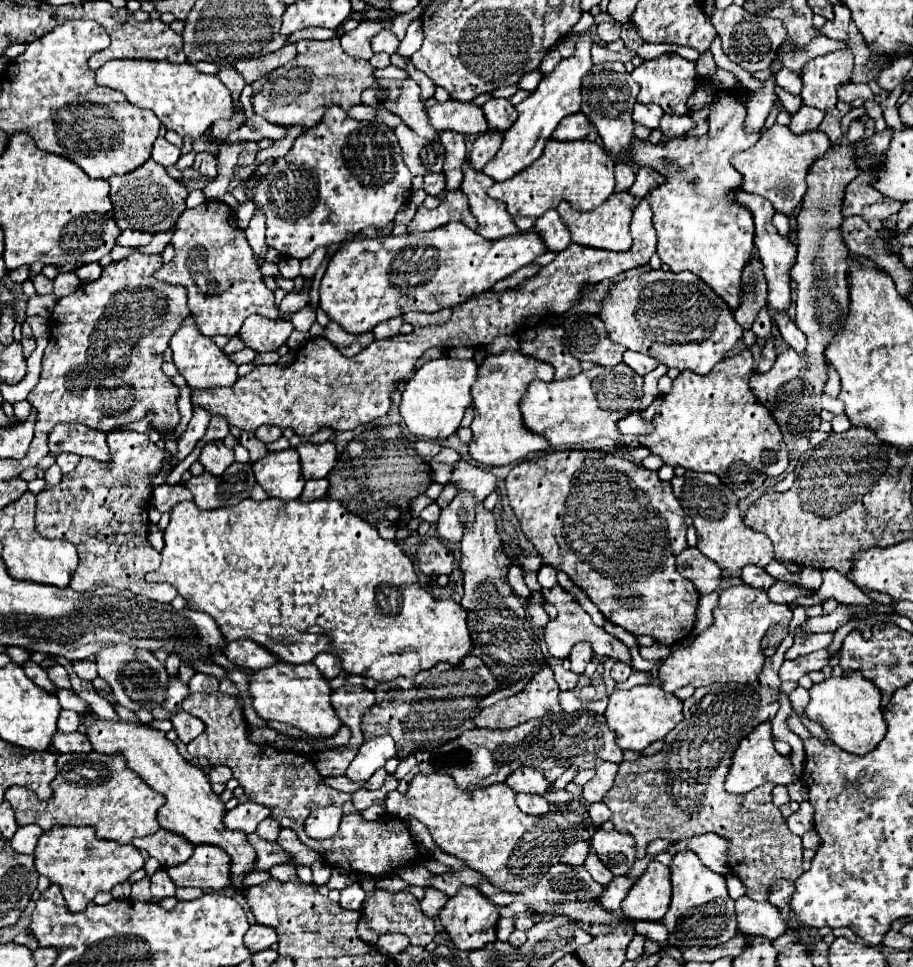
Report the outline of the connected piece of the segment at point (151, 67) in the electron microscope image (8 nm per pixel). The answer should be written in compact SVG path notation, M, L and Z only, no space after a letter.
M109 60L97 70L97 84L119 90L131 104L139 108L153 110L161 124L179 136L189 134L199 138L215 120L227 120L235 112L227 86L217 76L203 74L189 62L171 64L153 60Z

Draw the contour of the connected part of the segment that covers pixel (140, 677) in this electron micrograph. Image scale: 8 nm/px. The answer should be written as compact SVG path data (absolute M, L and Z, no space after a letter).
M105 646L95 658L99 676L113 688L117 702L133 712L159 708L167 692L165 666L149 650L133 650L133 646Z

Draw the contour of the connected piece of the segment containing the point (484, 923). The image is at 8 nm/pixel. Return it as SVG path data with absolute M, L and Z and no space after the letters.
M473 886L459 888L459 892L453 898L449 898L445 908L439 912L439 918L441 918L441 924L443 924L445 932L449 934L451 942L457 950L479 950L485 944L497 940L497 934L495 934L495 926L497 926L497 920L499 920L497 906L493 906Z

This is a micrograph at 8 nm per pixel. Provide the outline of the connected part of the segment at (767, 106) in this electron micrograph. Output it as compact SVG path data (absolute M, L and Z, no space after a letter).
M775 58L775 62L771 64L771 78L763 82L761 90L753 92L753 98L749 100L747 104L747 110L749 110L749 116L747 116L747 130L749 132L755 132L755 130L761 130L761 126L765 124L765 118L769 116L771 108L773 108L773 102L777 98L775 94L775 74L783 68L783 62L781 58Z

